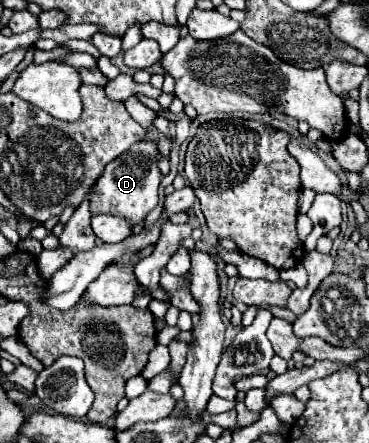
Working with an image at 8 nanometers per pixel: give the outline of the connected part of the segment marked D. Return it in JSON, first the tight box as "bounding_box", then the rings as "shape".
{"bounding_box":[90,141,162,225],"shape":[[[138,141],[136,145],[132,145],[132,149],[128,149],[128,153],[122,153],[120,157],[116,157],[116,161],[110,161],[94,185],[94,193],[90,195],[90,211],[116,213],[126,217],[132,225],[138,225],[158,205],[158,187],[162,181],[162,173],[158,169],[158,157],[160,157],[160,151],[154,141]]]}

